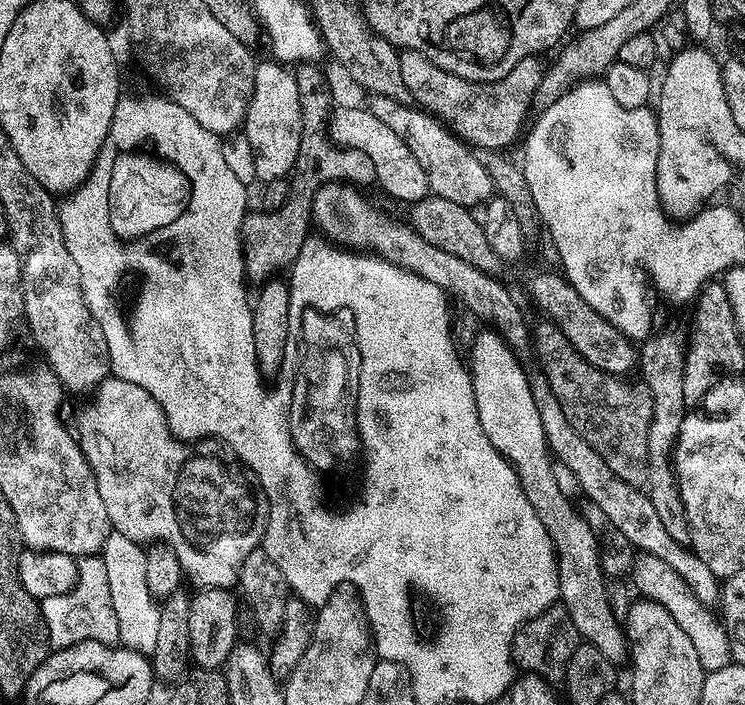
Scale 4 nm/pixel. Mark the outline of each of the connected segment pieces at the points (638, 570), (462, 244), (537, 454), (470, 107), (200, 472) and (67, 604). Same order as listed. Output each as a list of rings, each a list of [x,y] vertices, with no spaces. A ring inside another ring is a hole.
[[[649,555],[637,557],[630,574],[638,593],[643,599],[652,600],[666,608],[671,617],[687,632],[687,636],[694,642],[695,649],[698,650],[699,660],[702,662],[705,671],[712,671],[720,668],[720,662],[724,658],[724,641],[720,634],[712,634],[712,630],[722,627],[715,618],[709,614],[711,612],[705,605],[698,602],[678,573],[666,566],[661,559],[654,559]]]
[[[429,194],[424,200],[411,205],[412,221],[410,227],[430,246],[438,246],[438,250],[446,250],[446,254],[454,254],[454,258],[462,258],[462,262],[470,262],[478,270],[500,278],[503,277],[506,262],[494,254],[490,242],[486,242],[486,230],[471,208],[464,208],[458,202],[450,202],[450,198]]]
[[[487,331],[473,338],[472,353],[466,356],[480,428],[493,448],[498,449],[512,465],[522,486],[522,494],[526,494],[526,502],[530,502],[532,512],[538,514],[546,534],[550,534],[560,575],[559,603],[570,614],[581,637],[593,644],[613,666],[620,666],[623,660],[625,663],[629,659],[630,649],[621,621],[617,616],[615,618],[608,605],[608,592],[604,589],[605,569],[601,565],[601,541],[578,508],[576,512],[575,506],[568,501],[569,493],[555,477],[552,454],[542,430],[542,418],[538,418],[538,406],[530,390],[525,365],[520,365],[521,357],[512,351],[499,332]]]
[[[411,50],[401,51],[400,69],[402,70],[402,82],[406,82],[406,90],[410,90],[412,100],[425,112],[430,112],[443,121],[451,131],[469,145],[476,148],[504,150],[507,149],[507,144],[514,143],[521,135],[521,131],[516,129],[516,120],[496,120],[496,116],[488,116],[488,100],[484,100],[484,104],[472,104],[472,100],[468,100],[468,96],[476,96],[476,88],[472,88],[475,83],[473,80],[458,78],[454,74],[442,70],[442,66],[430,62],[430,58],[426,58],[426,54]]]
[[[109,375],[96,385],[94,395],[76,416],[74,437],[94,474],[98,494],[102,494],[109,525],[137,542],[168,544],[178,554],[185,577],[192,579],[197,589],[231,589],[237,583],[243,560],[259,549],[264,539],[266,508],[257,489],[242,477],[232,476],[222,461],[199,456],[188,449],[191,447],[187,443],[177,440],[168,429],[164,409],[140,386]]]
[[[103,555],[79,557],[76,584],[66,594],[41,600],[40,612],[44,615],[44,631],[48,634],[49,649],[69,648],[87,640],[120,644],[118,618],[114,618],[114,608],[110,602],[110,584],[106,582],[106,562]]]

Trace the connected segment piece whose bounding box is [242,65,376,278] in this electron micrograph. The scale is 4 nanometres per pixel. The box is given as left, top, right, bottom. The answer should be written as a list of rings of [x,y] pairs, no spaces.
[[[299,65],[294,72],[296,77],[297,107],[300,114],[300,138],[296,148],[295,162],[292,171],[288,175],[287,198],[282,206],[274,209],[249,211],[244,218],[242,229],[242,243],[245,253],[258,252],[258,272],[260,277],[267,277],[275,268],[289,267],[301,252],[302,246],[308,239],[312,230],[313,202],[318,190],[326,183],[345,180],[354,186],[372,186],[376,181],[376,170],[371,159],[365,152],[356,149],[339,147],[332,143],[327,135],[327,121],[332,111],[329,94],[322,89],[324,78],[317,65]]]

